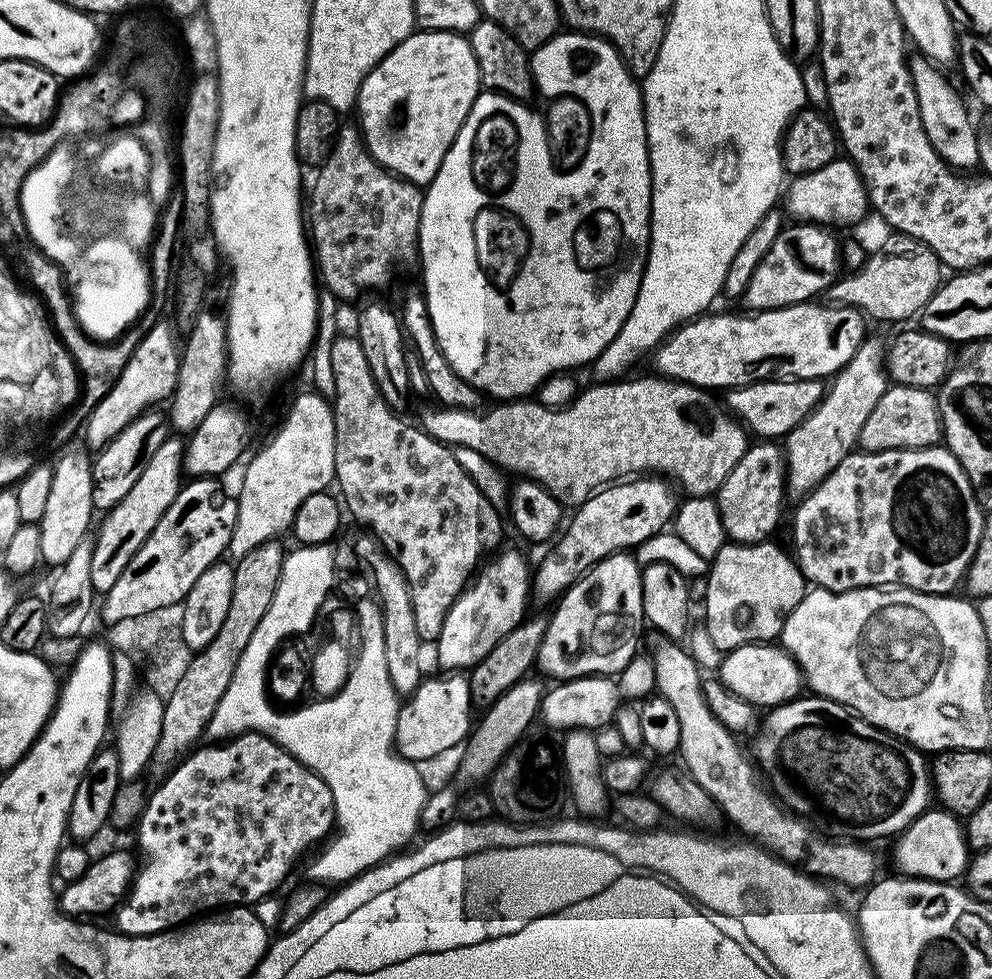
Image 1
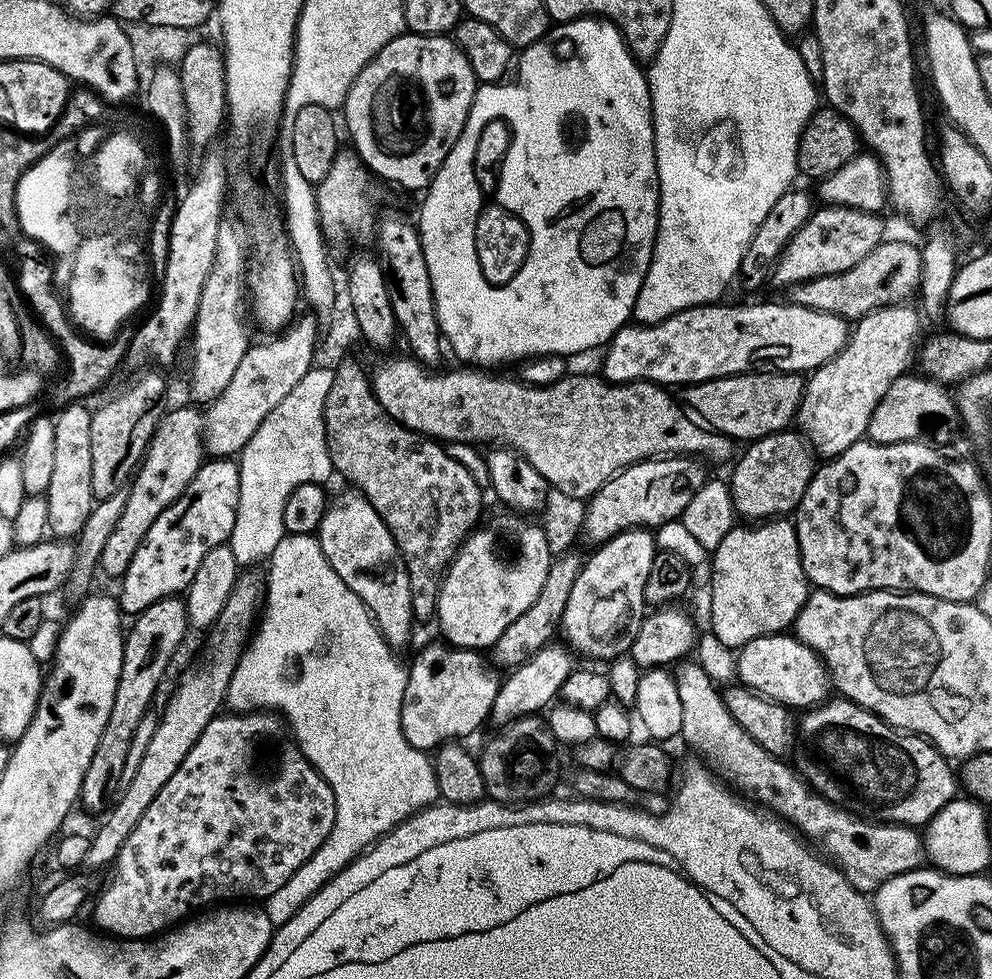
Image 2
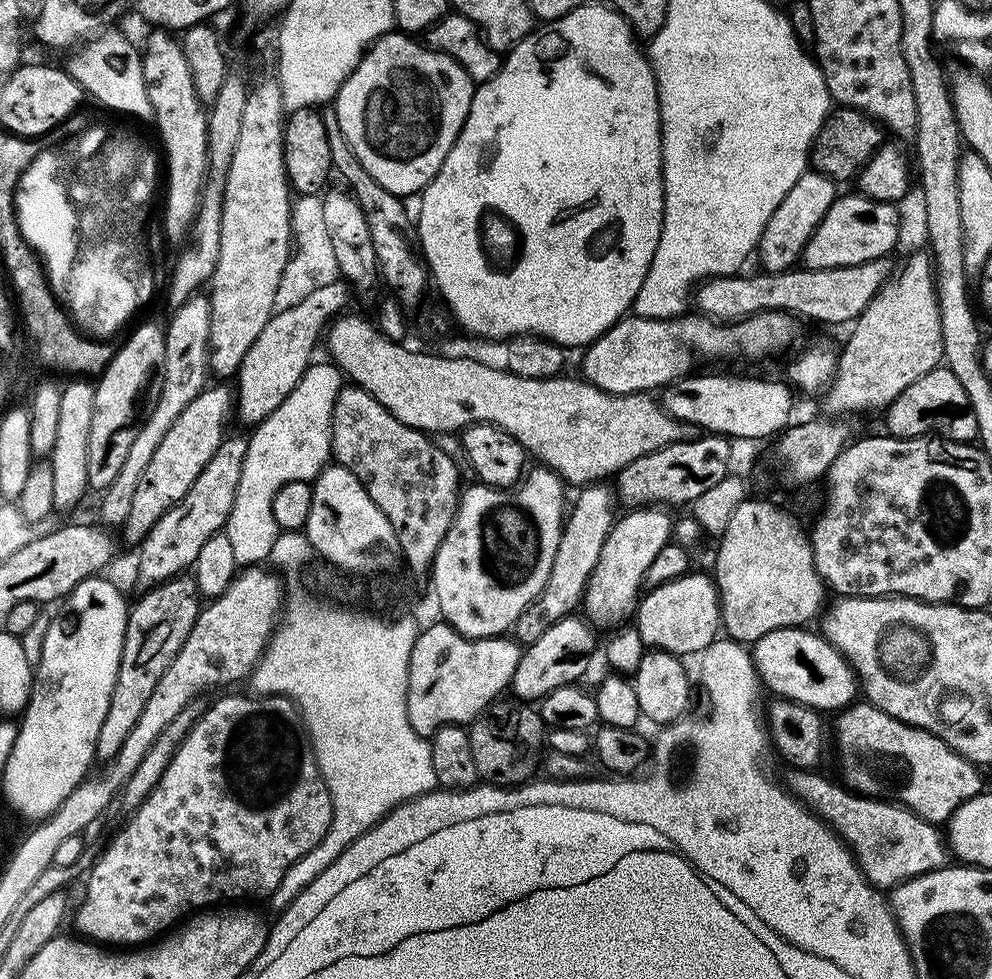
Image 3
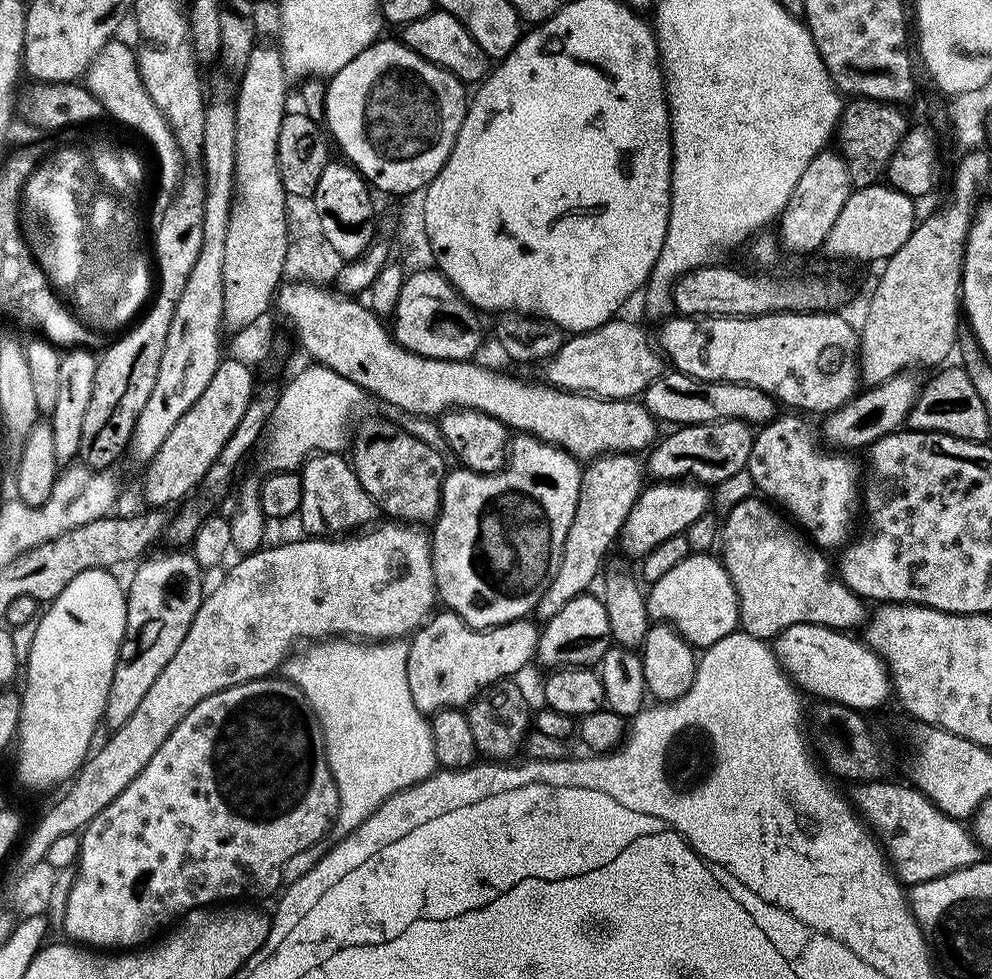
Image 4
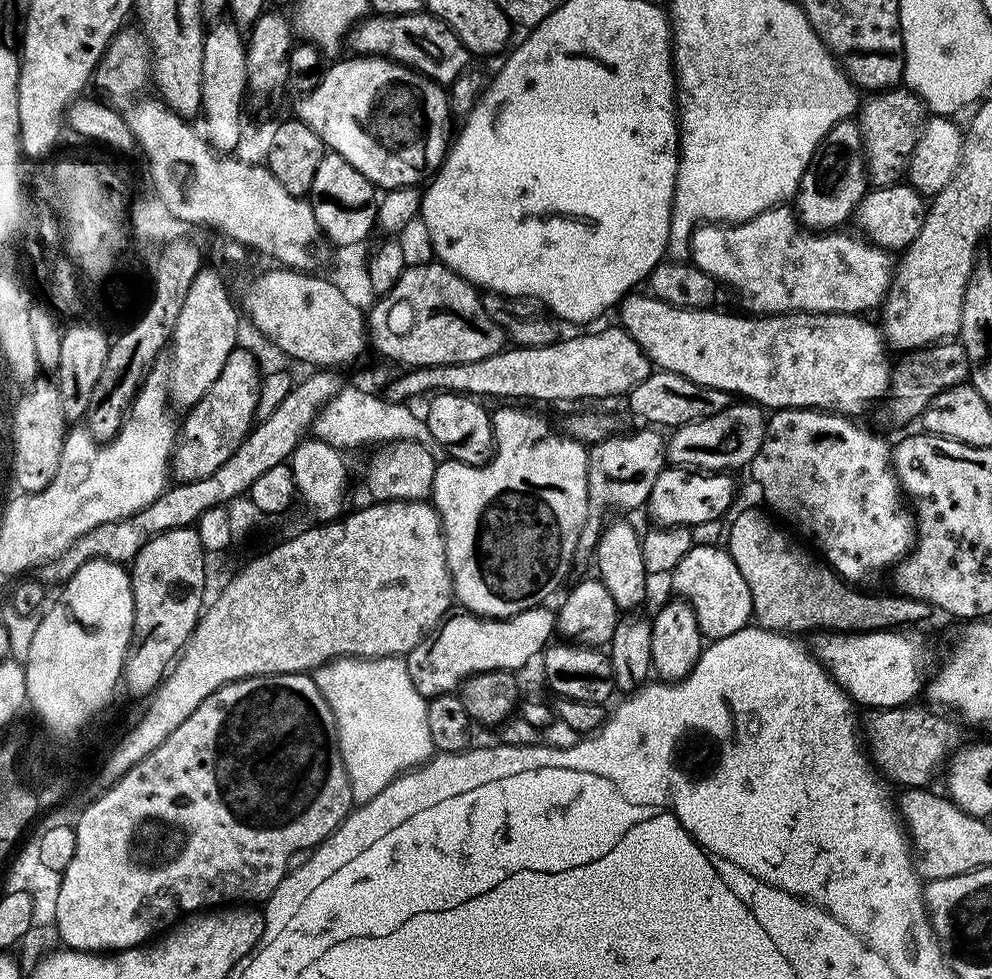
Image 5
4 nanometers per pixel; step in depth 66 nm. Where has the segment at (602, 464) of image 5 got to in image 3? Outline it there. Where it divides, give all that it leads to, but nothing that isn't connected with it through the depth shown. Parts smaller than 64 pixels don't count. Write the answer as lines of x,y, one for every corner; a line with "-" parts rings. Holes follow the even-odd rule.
604,482
583,485
576,496
576,505
571,505
567,513
564,530
558,542
558,554
554,554
554,566
550,570
550,578
540,592
540,597
523,612
514,625
514,636
521,645
527,646
538,642
554,622
564,616
573,615
581,607
584,591
588,585
590,574
598,566
598,558
602,554
602,546
610,534
617,515
618,500

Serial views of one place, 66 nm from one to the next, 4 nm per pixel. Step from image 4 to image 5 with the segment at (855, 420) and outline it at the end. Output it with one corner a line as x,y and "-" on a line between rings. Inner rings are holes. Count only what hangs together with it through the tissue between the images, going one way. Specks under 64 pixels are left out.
959,342
930,344
927,348
913,348
905,351
900,361
895,361
890,385
888,416
896,424
908,424
917,419
932,399
950,386
965,383
970,376
968,354

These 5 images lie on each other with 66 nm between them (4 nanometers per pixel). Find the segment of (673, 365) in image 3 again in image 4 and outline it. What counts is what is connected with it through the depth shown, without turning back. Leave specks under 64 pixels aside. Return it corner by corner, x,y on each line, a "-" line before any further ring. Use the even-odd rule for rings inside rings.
613,318
592,332
569,337
543,369
545,381
567,392
582,392
608,400
626,400
639,397
645,389
663,375
663,359
653,341
636,324

